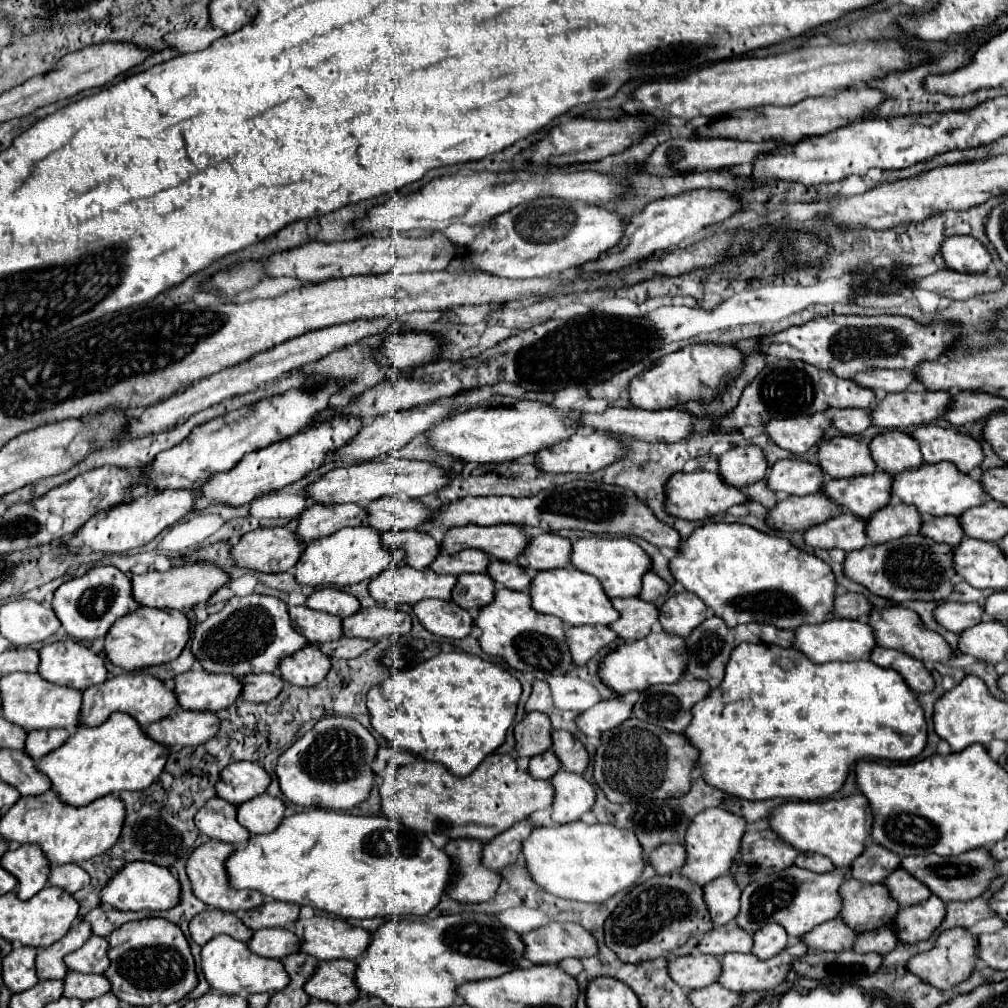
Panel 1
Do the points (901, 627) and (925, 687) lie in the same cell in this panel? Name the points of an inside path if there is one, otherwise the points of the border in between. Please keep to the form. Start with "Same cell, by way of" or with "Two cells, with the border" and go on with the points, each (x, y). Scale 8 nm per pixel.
Two cells, with the border (878, 647), (902, 651), (929, 665)

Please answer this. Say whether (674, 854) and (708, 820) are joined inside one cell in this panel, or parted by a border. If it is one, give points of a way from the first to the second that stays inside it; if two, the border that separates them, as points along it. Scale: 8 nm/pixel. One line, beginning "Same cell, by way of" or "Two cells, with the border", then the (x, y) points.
Two cells, with the border (680, 872), (680, 870), (685, 866), (686, 861), (685, 844)

